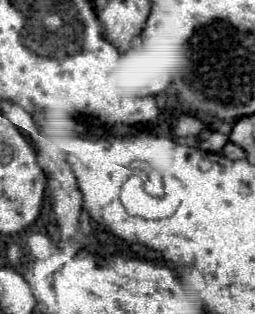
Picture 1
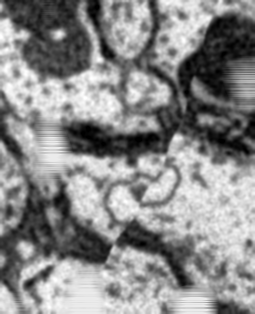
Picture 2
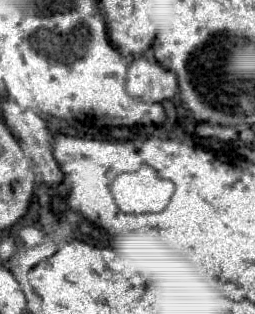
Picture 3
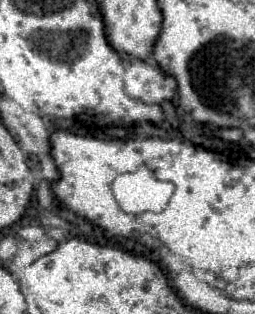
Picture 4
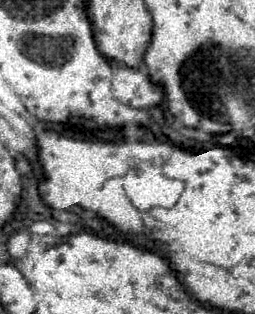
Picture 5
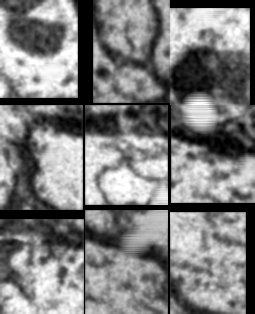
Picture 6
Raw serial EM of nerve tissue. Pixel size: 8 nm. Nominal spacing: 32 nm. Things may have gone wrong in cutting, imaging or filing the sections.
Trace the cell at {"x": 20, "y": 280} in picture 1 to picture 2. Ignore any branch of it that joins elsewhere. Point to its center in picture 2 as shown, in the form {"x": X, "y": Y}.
{"x": 1, "y": 306}

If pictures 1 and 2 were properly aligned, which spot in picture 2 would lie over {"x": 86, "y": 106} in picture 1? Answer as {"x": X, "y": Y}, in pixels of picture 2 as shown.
{"x": 90, "y": 121}

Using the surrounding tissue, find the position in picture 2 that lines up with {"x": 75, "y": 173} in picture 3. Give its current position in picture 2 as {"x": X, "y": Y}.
{"x": 70, "y": 184}

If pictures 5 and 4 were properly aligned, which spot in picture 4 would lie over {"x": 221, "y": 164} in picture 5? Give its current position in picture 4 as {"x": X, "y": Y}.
{"x": 211, "y": 168}

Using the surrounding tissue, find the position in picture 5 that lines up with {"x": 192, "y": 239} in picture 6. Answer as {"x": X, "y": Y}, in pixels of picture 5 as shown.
{"x": 224, "y": 234}

